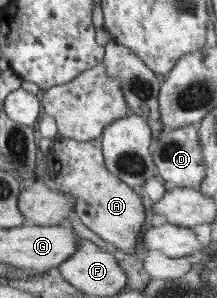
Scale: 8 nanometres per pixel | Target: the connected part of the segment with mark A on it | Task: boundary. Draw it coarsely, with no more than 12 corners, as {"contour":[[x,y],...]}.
{"contour":[[58,138],[57,188],[82,223],[126,254],[144,198],[109,170],[103,141]]}

